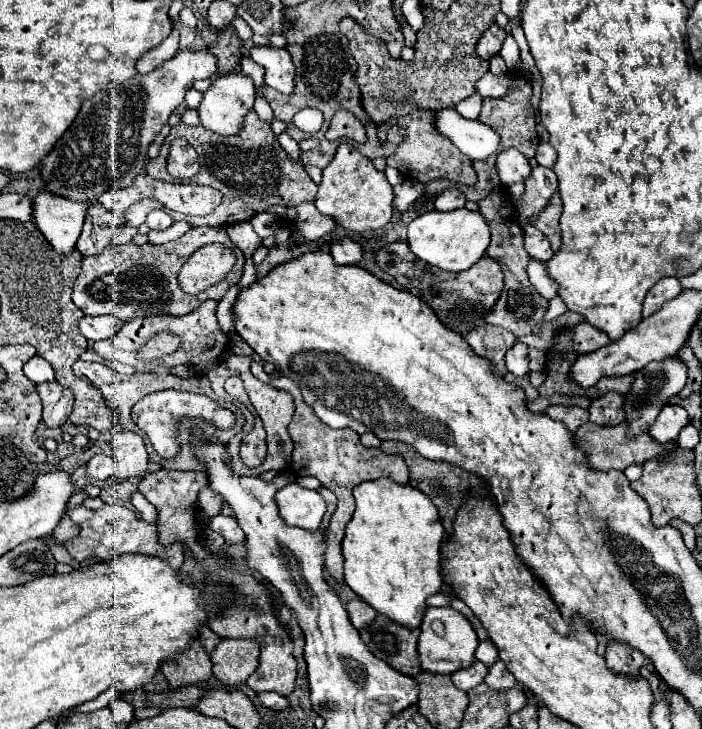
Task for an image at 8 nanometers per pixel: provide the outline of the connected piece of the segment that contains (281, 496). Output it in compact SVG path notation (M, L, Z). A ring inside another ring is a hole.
M287 484L275 494L279 516L289 526L303 530L317 530L325 514L325 500L319 492L301 488L299 484Z

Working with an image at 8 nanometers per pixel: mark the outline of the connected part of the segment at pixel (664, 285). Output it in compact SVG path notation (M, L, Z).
M663 278L661 282L657 282L649 294L645 296L645 302L643 302L643 312L655 312L661 308L661 304L665 300L671 300L671 298L677 298L679 292L681 292L681 284L677 278Z

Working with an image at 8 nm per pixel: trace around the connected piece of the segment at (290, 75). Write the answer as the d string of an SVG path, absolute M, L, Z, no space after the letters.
M253 46L249 50L249 58L255 60L265 68L265 84L283 92L293 92L293 78L295 78L295 66L291 62L291 54L287 48L275 48L275 46Z

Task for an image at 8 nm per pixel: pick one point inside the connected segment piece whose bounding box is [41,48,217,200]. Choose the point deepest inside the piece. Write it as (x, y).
(106, 146)

